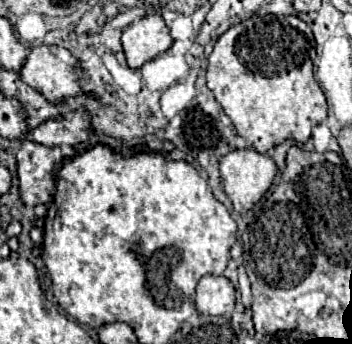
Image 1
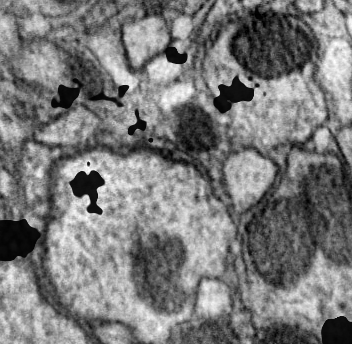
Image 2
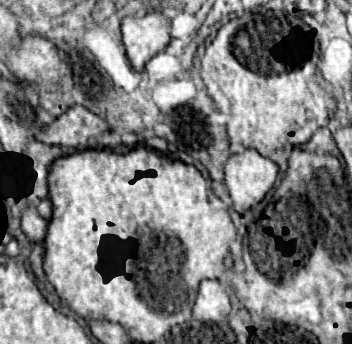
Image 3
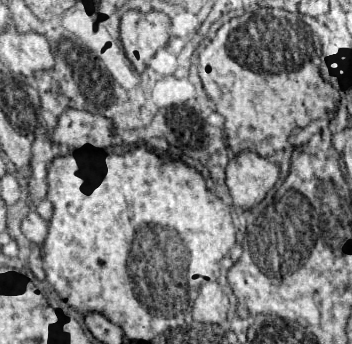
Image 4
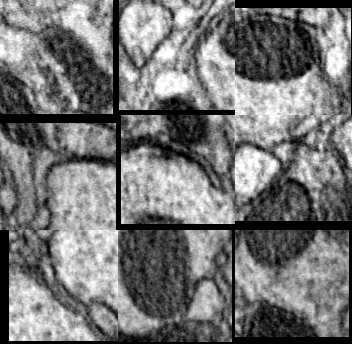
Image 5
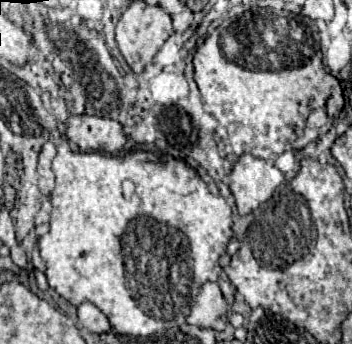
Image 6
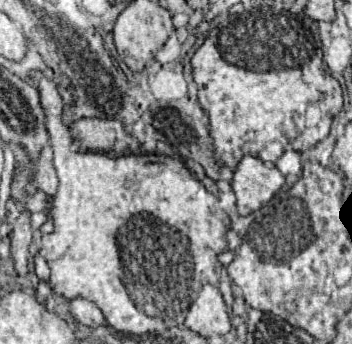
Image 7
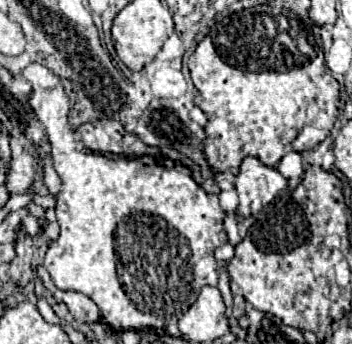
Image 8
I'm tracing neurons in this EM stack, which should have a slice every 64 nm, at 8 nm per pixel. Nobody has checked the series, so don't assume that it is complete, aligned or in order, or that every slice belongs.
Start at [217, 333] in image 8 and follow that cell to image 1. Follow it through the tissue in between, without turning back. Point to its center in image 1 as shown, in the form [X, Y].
[215, 295]

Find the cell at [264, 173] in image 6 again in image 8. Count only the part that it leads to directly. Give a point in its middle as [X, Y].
[257, 186]

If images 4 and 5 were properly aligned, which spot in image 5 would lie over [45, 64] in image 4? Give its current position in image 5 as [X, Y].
[40, 63]

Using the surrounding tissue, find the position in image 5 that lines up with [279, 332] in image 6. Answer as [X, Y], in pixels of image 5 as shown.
[276, 324]

